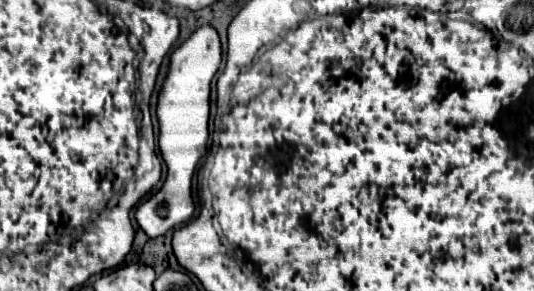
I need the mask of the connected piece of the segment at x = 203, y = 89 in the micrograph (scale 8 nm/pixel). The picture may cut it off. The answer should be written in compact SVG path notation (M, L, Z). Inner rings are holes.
M208 24L200 26L182 46L178 46L170 54L170 72L160 90L158 108L156 108L160 122L158 146L168 166L168 176L162 188L136 208L136 220L150 238L164 236L170 228L186 224L196 210L192 200L192 176L196 172L200 158L206 154L210 84L220 68L220 62L222 62L222 44L218 32ZM162 206L166 208L166 214L162 214Z

